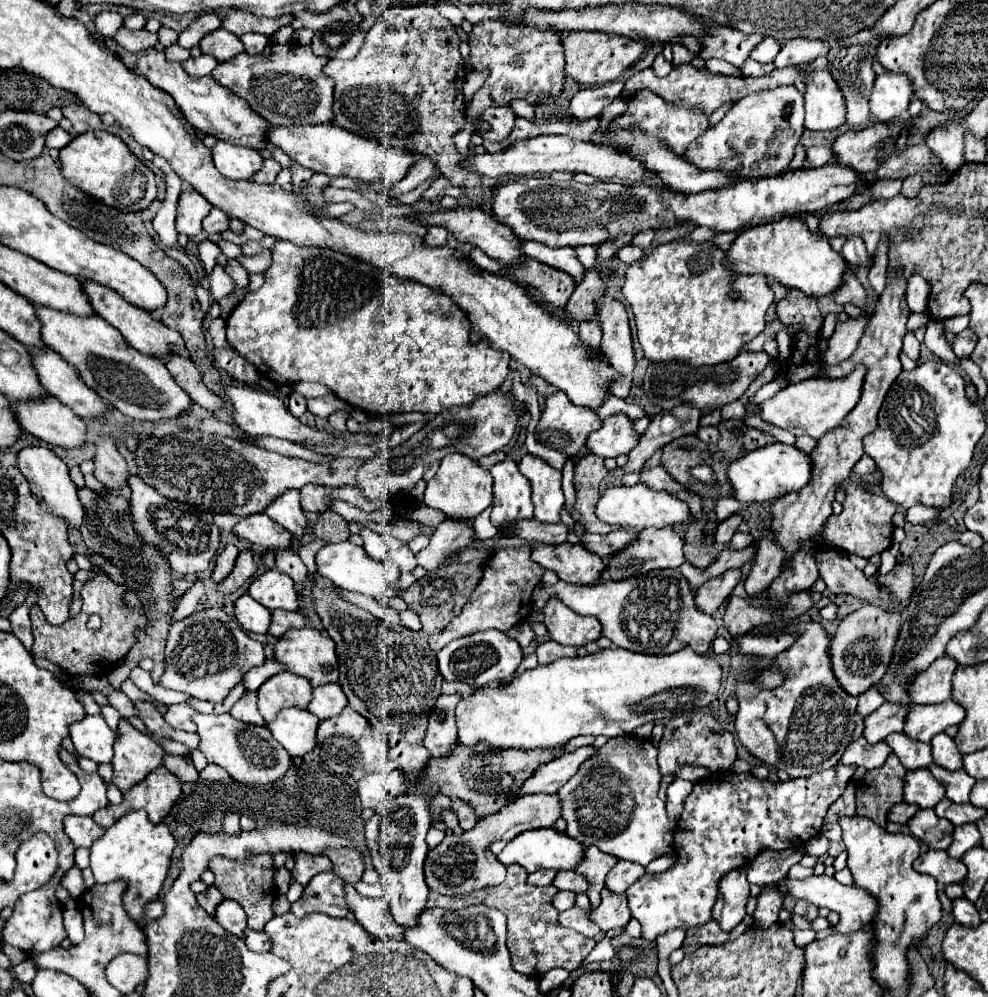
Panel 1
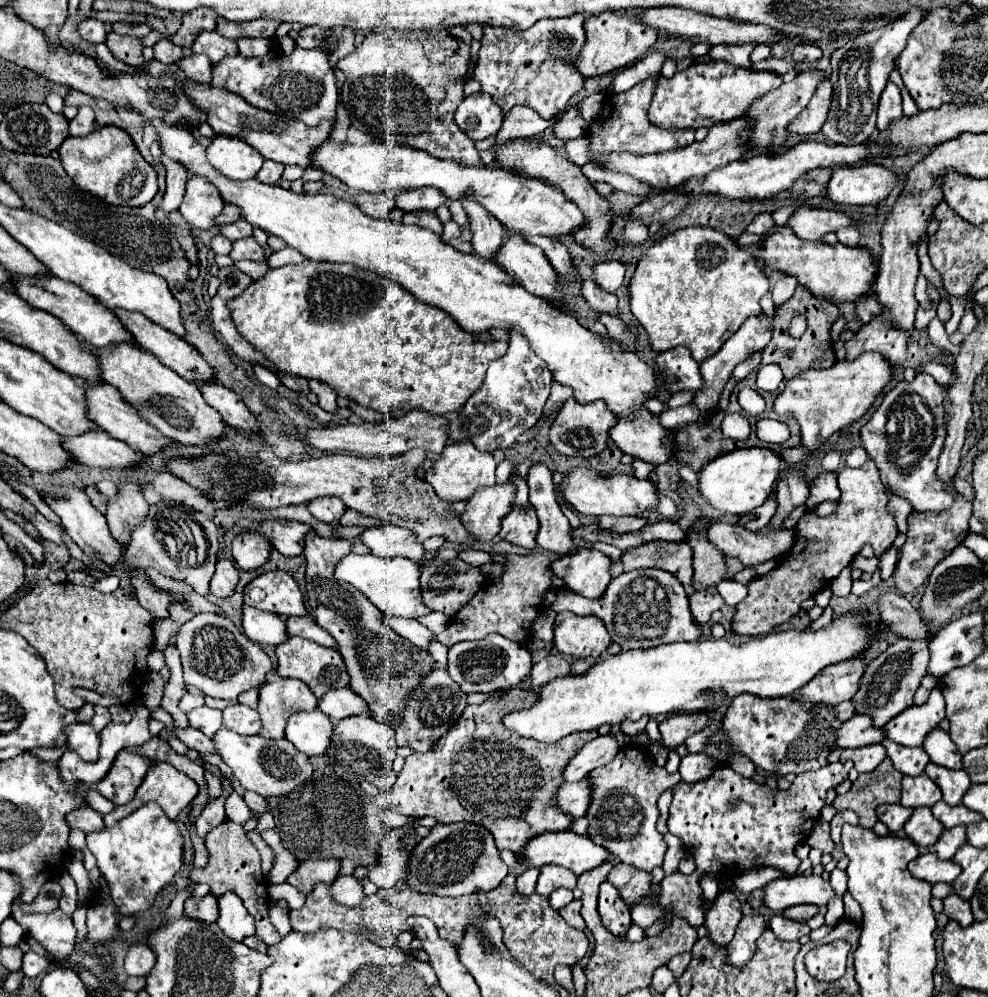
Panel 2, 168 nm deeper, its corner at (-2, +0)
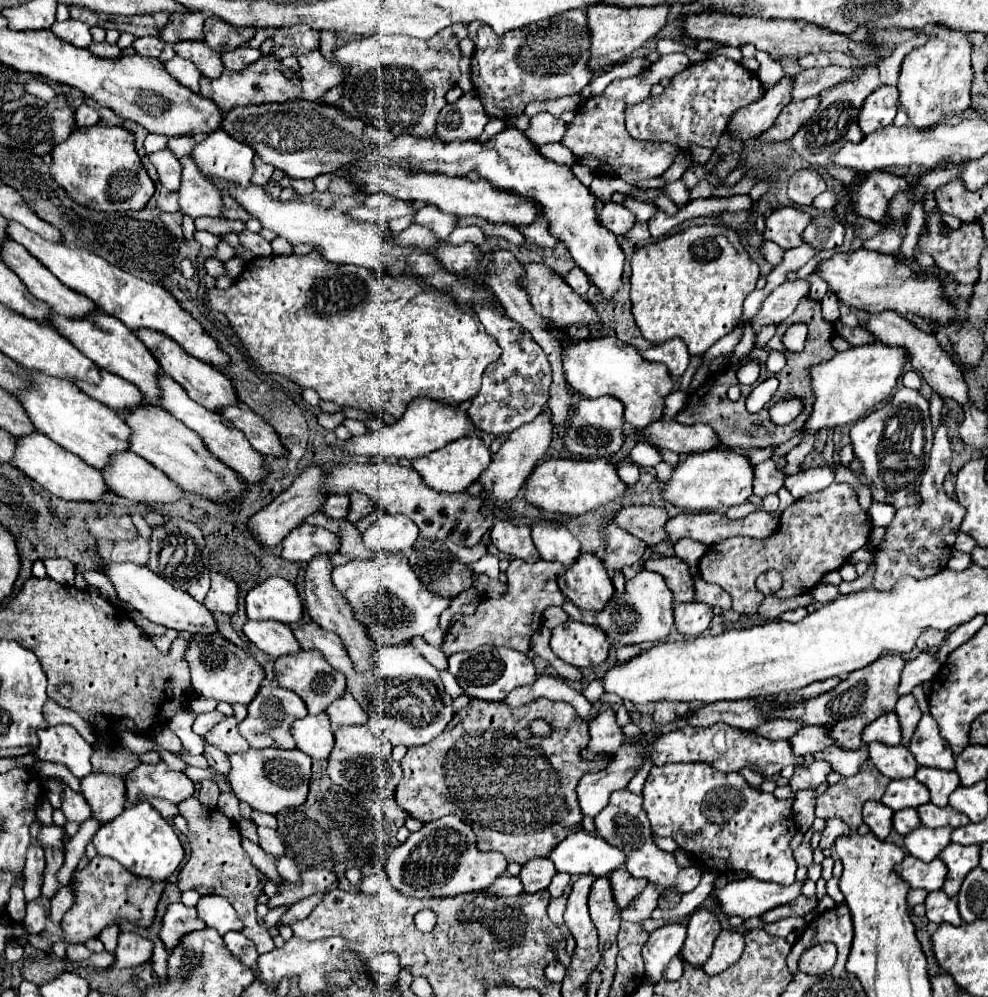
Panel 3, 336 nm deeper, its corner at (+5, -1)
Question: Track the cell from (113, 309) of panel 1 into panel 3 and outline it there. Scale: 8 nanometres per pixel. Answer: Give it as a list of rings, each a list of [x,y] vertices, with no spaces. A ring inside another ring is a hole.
[[[137,329],[135,335],[155,355],[161,371],[167,373],[169,377],[173,377],[187,391],[187,395],[191,399],[195,399],[197,403],[201,403],[203,407],[207,407],[211,411],[217,411],[223,405],[237,405],[237,395],[235,395],[235,389],[233,389],[231,381],[221,371],[217,371],[213,365],[203,363],[203,361],[195,359],[193,355],[185,353],[173,339],[169,339],[167,335],[159,333],[159,331],[153,331],[153,329]]]

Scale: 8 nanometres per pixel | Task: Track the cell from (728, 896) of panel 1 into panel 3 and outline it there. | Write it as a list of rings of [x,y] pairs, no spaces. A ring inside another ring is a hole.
[[[697,909],[687,923],[687,939],[681,949],[681,959],[695,967],[701,967],[713,949],[717,935],[721,933],[721,923],[711,909]]]

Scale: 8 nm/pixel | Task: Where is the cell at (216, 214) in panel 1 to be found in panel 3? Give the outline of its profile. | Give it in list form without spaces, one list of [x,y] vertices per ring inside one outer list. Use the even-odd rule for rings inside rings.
[[[223,193],[223,211],[221,211],[221,217],[225,217],[225,219],[239,219],[239,221],[249,221],[251,217],[249,217],[249,213],[241,207],[241,205],[237,205],[229,195],[225,195]]]

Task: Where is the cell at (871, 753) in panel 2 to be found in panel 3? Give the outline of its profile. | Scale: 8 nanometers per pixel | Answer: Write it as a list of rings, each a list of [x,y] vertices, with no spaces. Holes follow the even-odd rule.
[[[831,745],[829,749],[823,749],[815,755],[815,759],[821,759],[821,761],[827,761],[831,763],[833,771],[841,773],[843,777],[849,777],[849,775],[855,775],[859,773],[861,765],[865,761],[869,761],[869,755],[867,755],[867,745],[863,745],[861,749],[841,749],[837,745]]]

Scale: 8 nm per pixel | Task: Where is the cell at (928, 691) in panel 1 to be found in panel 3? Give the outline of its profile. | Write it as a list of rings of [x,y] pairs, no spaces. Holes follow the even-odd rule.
[[[907,693],[905,697],[899,697],[899,701],[895,705],[895,713],[897,713],[901,729],[903,729],[903,745],[907,747],[919,719],[921,719],[921,711],[917,707],[917,699],[913,697],[913,693]]]

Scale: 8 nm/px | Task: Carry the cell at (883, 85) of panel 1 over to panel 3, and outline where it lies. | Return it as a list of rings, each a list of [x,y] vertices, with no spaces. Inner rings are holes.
[[[879,87],[875,89],[863,103],[859,113],[859,127],[863,135],[873,133],[879,127],[887,127],[893,123],[899,105],[899,91],[897,87]]]

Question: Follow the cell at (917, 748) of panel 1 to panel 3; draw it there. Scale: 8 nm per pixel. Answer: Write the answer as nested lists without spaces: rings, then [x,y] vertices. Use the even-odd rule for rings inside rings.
[[[869,743],[869,757],[873,765],[889,779],[907,779],[917,771],[917,761],[913,753],[903,745],[883,745]]]

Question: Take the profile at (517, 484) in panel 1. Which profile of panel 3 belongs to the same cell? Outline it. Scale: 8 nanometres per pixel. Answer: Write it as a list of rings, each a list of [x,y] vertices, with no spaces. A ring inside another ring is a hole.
[[[497,521],[491,531],[491,543],[505,555],[513,559],[523,559],[535,563],[539,553],[531,541],[531,527],[515,525],[511,521]]]

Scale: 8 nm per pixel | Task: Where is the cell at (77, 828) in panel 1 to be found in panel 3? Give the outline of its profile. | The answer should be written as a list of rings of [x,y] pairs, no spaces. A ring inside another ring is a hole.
[[[65,787],[63,791],[63,801],[61,801],[61,809],[67,817],[67,821],[77,821],[83,823],[91,817],[91,807],[87,805],[87,801],[83,799],[81,793],[71,791],[69,787]]]

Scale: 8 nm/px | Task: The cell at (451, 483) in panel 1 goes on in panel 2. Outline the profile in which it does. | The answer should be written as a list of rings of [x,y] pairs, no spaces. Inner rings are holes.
[[[472,442],[450,444],[440,452],[440,456],[442,458],[434,460],[432,466],[426,470],[426,480],[432,484],[432,488],[442,500],[448,500],[448,502],[468,500],[472,498],[472,492],[476,492],[476,488],[496,484],[496,476],[494,476],[496,460],[492,458],[490,452],[480,452],[478,448],[474,448]]]

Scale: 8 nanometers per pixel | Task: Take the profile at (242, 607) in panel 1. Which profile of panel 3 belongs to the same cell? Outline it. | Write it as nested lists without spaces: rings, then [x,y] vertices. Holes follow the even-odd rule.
[[[247,619],[243,625],[243,633],[247,639],[257,645],[261,651],[265,651],[271,657],[281,657],[287,653],[299,651],[299,643],[293,637],[289,625],[279,621],[253,621]]]

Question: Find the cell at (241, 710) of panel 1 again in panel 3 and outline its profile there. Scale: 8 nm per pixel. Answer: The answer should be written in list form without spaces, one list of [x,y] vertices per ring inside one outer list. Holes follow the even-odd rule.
[[[229,715],[223,721],[219,721],[207,735],[205,741],[209,741],[211,745],[219,747],[223,753],[237,753],[237,751],[247,751],[249,743],[245,741],[245,737],[241,737],[239,729],[237,729],[239,721]]]

